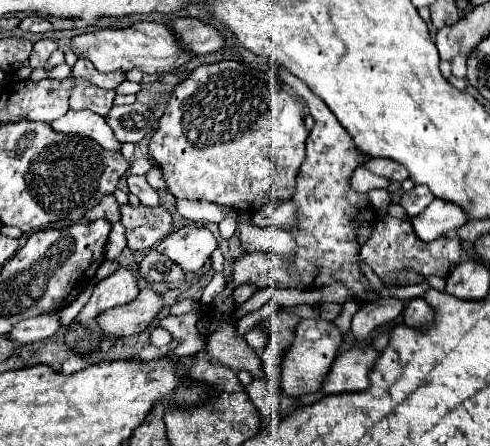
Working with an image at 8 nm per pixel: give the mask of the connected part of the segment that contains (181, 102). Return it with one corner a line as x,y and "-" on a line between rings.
216,62
198,66
188,80
174,88
166,112
148,152
164,172
168,192
176,200
200,200
230,206
238,212
254,212
260,206
288,200
296,188
296,174
304,162
308,130
304,126
302,104
278,84
266,82
266,74
242,62

